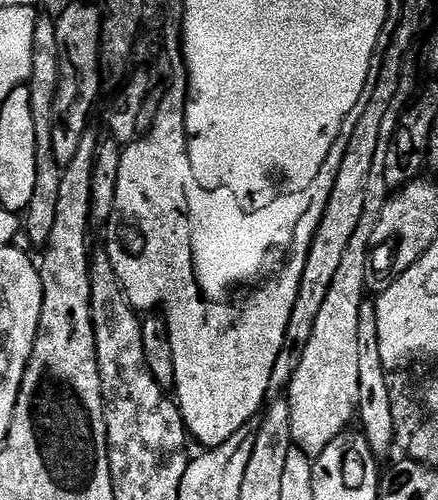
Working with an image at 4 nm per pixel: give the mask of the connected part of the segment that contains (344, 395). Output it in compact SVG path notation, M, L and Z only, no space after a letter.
M346 254L343 258L343 262L339 266L336 278L331 282L331 286L327 290L327 298L323 302L323 306L319 310L319 316L315 318L315 328L311 330L311 338L307 342L307 346L301 351L301 359L296 361L295 367L292 369L293 380L287 386L287 399L289 401L289 429L293 435L293 443L299 449L302 448L303 451L309 455L309 458L317 457L320 452L327 450L327 446L332 442L332 440L338 439L346 431L345 428L349 423L353 424L355 420L356 408L356 398L358 397L358 383L359 383L359 359L358 359L358 343L359 343L359 316L360 316L360 306L363 301L363 294L361 294L361 288L363 292L363 260L354 254Z

